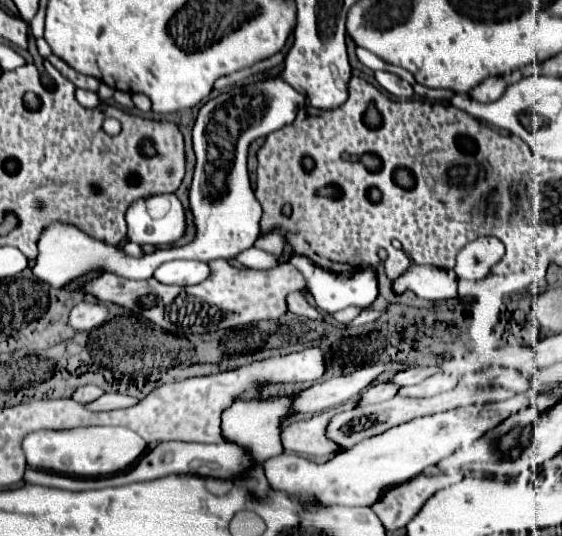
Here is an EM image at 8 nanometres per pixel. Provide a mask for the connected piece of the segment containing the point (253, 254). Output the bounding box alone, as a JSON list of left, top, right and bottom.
[235,248,279,270]

